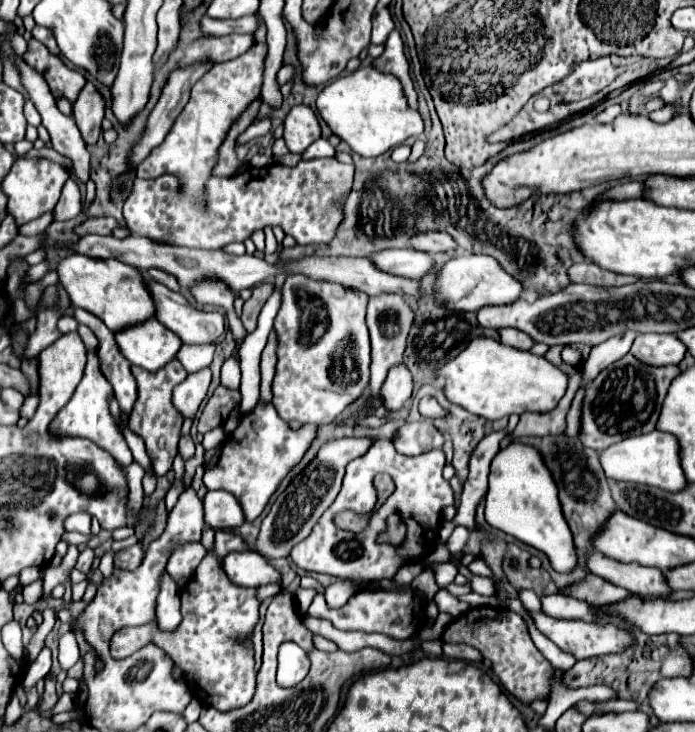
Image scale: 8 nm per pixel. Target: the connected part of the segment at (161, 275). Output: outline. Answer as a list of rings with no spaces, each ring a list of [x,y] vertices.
[[[148,268],[148,270],[146,270],[146,276],[150,276],[154,282],[160,282],[160,284],[168,286],[168,288],[170,288],[170,290],[174,290],[174,292],[180,292],[180,284],[178,284],[178,280],[176,280],[172,274],[164,272],[164,270]]]

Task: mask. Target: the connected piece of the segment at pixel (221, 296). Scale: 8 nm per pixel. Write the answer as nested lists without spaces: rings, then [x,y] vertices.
[[[202,280],[190,292],[200,304],[214,304],[214,306],[222,306],[226,310],[230,310],[232,302],[234,302],[234,292],[218,280]]]

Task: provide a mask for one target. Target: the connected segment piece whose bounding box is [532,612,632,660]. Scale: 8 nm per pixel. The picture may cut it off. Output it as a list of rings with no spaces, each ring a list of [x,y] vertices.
[[[532,614],[536,628],[548,636],[558,648],[564,652],[574,654],[578,660],[590,658],[590,656],[600,656],[600,654],[612,654],[612,652],[622,652],[632,644],[632,634],[628,630],[620,630],[612,624],[598,624],[598,622],[584,622],[584,620],[556,620],[550,618],[548,614]]]

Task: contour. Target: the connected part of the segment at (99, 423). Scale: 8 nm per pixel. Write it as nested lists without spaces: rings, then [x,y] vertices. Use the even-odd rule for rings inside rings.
[[[86,350],[88,362],[86,362],[86,370],[84,370],[84,378],[78,384],[72,400],[56,414],[56,418],[52,420],[50,432],[54,436],[72,436],[72,438],[88,438],[92,442],[96,442],[96,446],[108,450],[122,466],[128,466],[134,458],[132,452],[120,432],[120,424],[118,418],[112,416],[110,412],[110,398],[112,394],[112,384],[104,378],[104,374],[100,374],[100,362],[96,358],[96,350]]]

